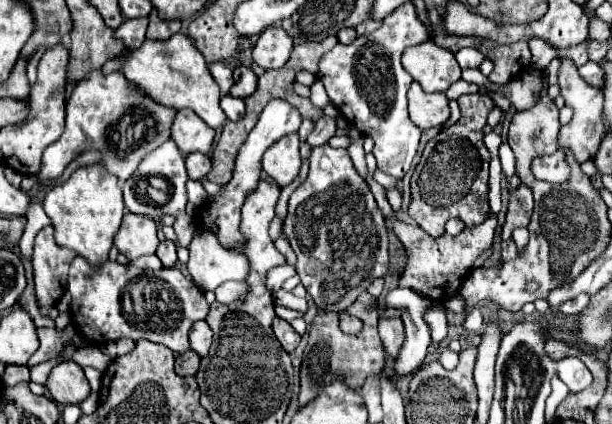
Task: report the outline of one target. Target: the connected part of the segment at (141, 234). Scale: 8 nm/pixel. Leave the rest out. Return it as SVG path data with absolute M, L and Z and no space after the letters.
M125 215L119 233L115 235L115 247L129 261L141 255L153 255L157 251L157 225L153 219L143 215Z

